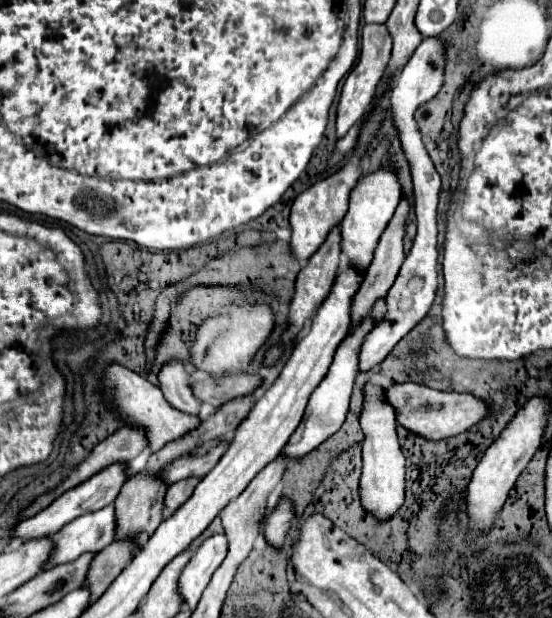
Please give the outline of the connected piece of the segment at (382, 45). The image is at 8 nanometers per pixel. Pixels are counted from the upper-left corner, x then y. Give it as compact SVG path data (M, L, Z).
M363 26L361 32L361 54L359 60L349 72L343 88L341 88L341 98L337 104L337 120L335 120L335 136L343 138L347 130L361 120L361 114L365 114L365 108L369 108L373 100L373 88L377 88L377 80L381 80L381 72L385 72L385 60L389 60L389 34L385 32L385 26Z

